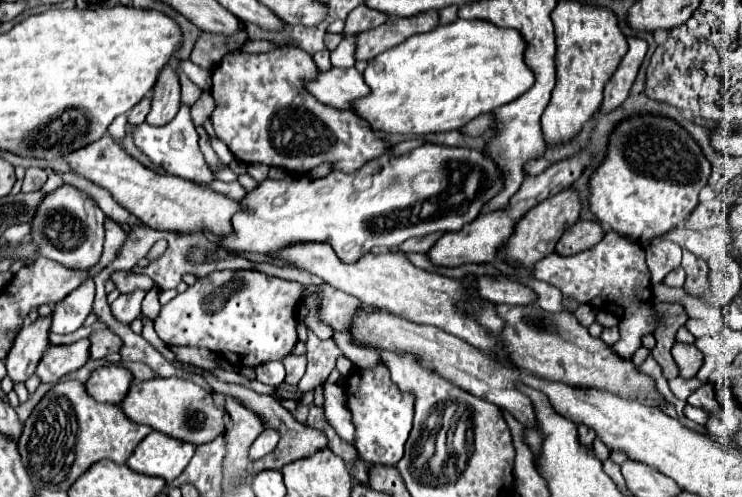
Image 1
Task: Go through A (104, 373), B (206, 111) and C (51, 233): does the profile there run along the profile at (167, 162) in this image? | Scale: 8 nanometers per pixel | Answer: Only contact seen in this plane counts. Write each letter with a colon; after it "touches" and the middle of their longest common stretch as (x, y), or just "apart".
A: apart
B: touches (190, 117)
C: apart

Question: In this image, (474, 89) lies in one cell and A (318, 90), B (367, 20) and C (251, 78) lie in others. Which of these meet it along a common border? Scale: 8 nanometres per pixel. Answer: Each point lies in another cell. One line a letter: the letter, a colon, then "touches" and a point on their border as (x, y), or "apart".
A: touches (363, 96)
B: apart
C: touches (364, 118)

